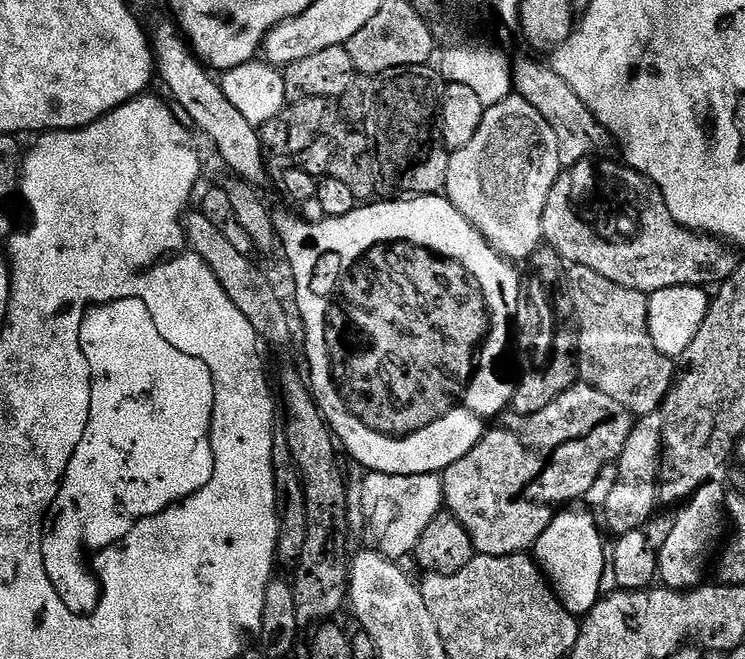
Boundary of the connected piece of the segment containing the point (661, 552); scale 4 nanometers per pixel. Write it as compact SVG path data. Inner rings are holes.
M720 482L703 484L677 512L680 513L677 514L664 545L659 545L658 548L658 580L665 588L691 590L705 583L704 571L708 568L708 559L711 558L712 551L714 556L725 535L726 491L724 492Z

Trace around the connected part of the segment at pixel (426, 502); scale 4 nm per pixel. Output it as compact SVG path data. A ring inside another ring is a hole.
M368 472L365 475L364 485L360 488L360 504L364 507L364 540L371 551L384 555L388 560L403 561L403 556L415 553L416 544L422 538L426 526L445 507L444 482L439 475L427 472L403 476L402 474L382 474Z

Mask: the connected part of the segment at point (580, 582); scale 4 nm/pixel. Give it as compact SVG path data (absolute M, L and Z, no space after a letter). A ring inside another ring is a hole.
M568 506L556 513L538 538L534 559L540 565L552 591L560 598L560 605L577 618L583 618L602 599L600 587L606 580L606 544L600 537L601 525L584 506Z

